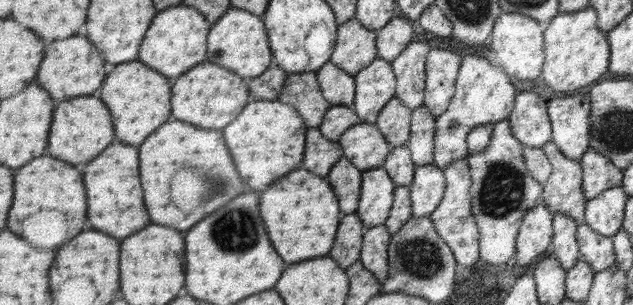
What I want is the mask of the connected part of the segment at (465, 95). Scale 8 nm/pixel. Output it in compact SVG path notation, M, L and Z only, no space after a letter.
M464 56L456 82L456 93L447 112L436 117L436 149L434 163L444 167L467 158L467 136L479 124L497 124L509 119L516 105L517 90L501 66L493 66L487 56Z

